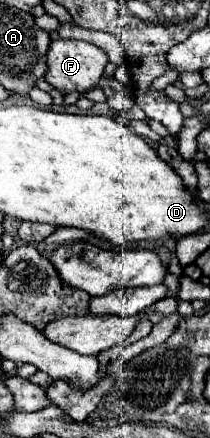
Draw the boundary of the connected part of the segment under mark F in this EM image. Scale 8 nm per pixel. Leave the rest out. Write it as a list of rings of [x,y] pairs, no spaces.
[[[55,39],[51,43],[51,49],[47,53],[47,75],[45,75],[45,81],[49,81],[53,87],[57,87],[59,91],[63,93],[69,93],[69,91],[89,91],[97,85],[97,81],[103,77],[103,69],[107,65],[109,57],[107,53],[93,45],[93,43],[87,43],[87,41],[75,41],[75,39]]]

